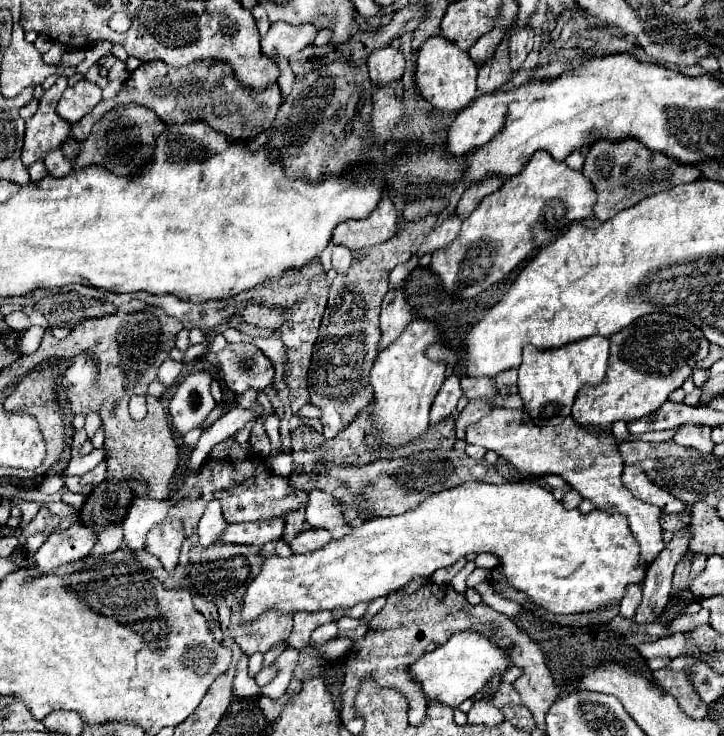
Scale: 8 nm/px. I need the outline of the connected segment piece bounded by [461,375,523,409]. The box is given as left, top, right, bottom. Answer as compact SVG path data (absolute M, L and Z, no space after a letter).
M461 377L461 389L469 397L469 401L484 399L496 407L511 407L511 409L523 409L523 401L519 395L509 395L501 397L500 392L495 387L495 382L489 377Z

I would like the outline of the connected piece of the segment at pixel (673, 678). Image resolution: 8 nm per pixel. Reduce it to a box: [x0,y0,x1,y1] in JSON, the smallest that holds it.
[653,669,707,719]

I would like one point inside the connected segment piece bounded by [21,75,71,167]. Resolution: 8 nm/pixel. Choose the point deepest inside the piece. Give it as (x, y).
(46, 130)

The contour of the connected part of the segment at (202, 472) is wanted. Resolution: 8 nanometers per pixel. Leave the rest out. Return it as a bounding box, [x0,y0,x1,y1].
[169,419,307,537]

